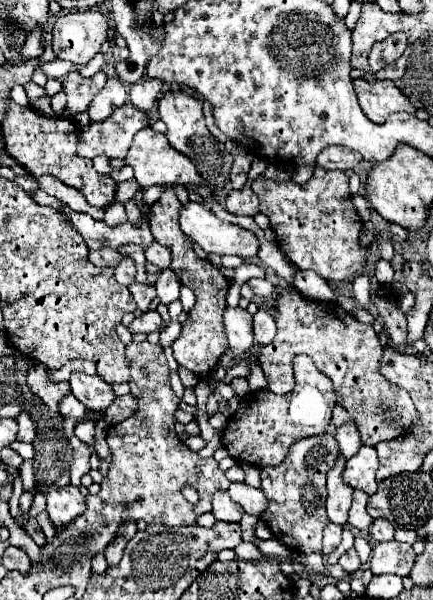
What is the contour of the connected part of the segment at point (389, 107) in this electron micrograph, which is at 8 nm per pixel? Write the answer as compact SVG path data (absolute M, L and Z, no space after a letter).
M354 80L354 90L362 112L376 124L384 124L392 112L408 112L414 114L414 104L394 86L390 80L378 80L370 84L366 80Z

